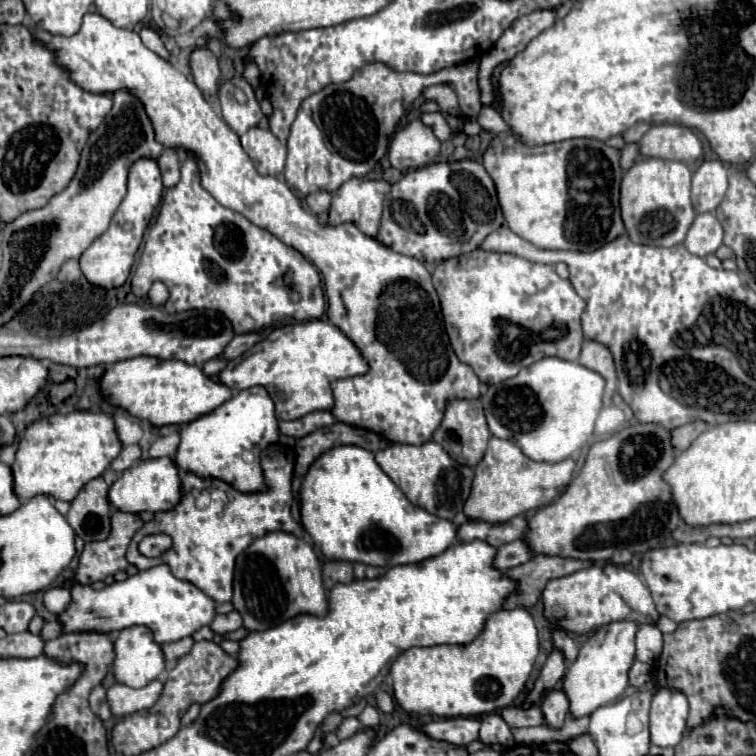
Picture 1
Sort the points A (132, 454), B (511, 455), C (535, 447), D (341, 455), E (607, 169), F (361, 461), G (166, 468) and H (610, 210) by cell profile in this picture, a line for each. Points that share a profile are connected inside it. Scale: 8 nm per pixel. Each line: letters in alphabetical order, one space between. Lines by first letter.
A
B
C
D F
E H
G

